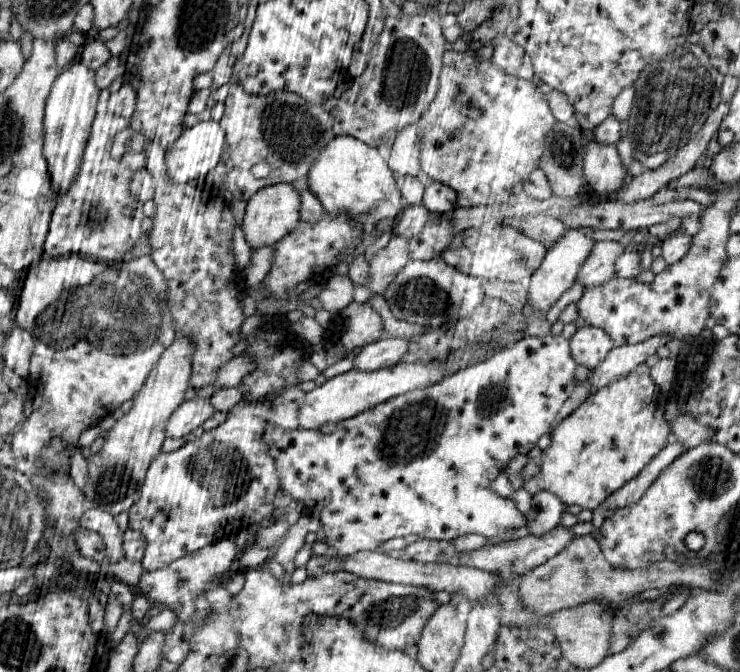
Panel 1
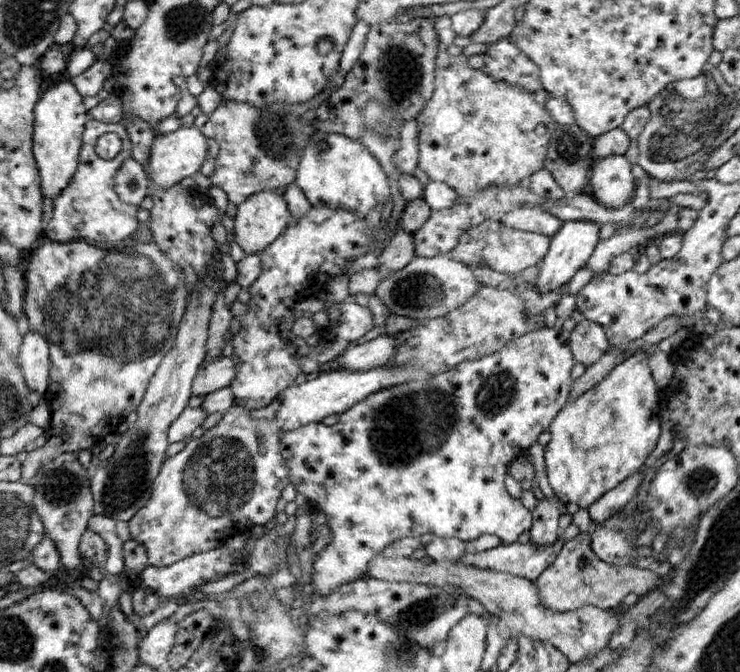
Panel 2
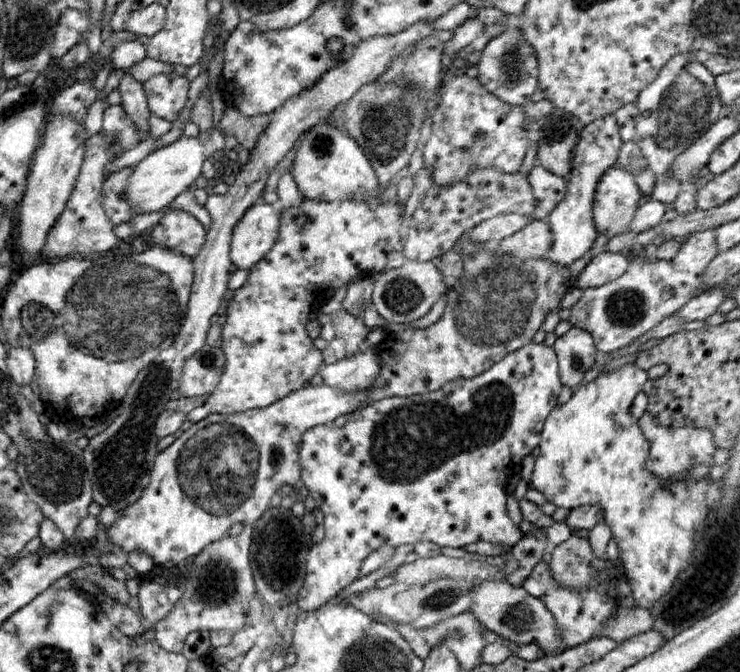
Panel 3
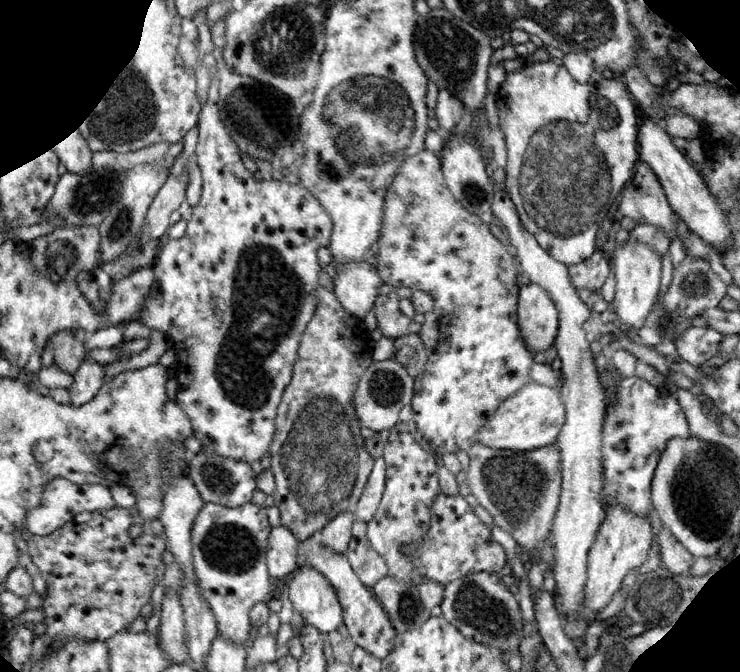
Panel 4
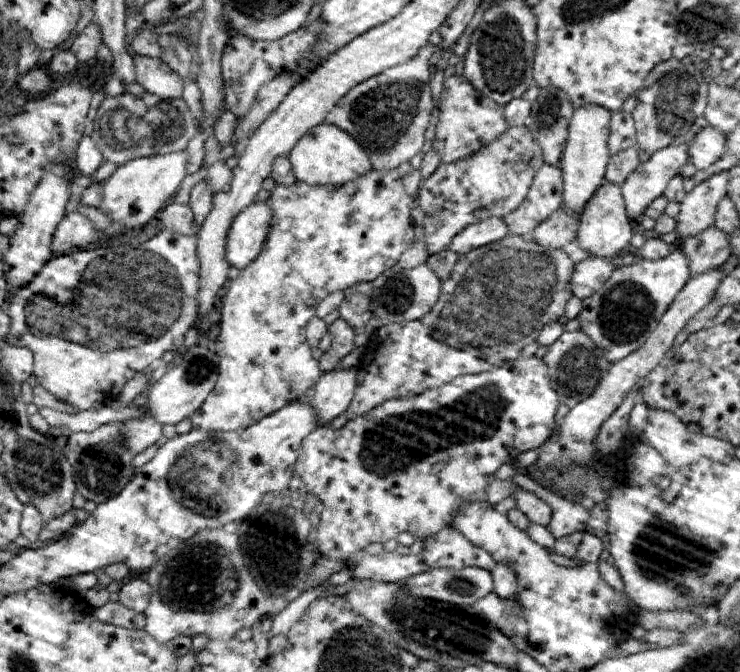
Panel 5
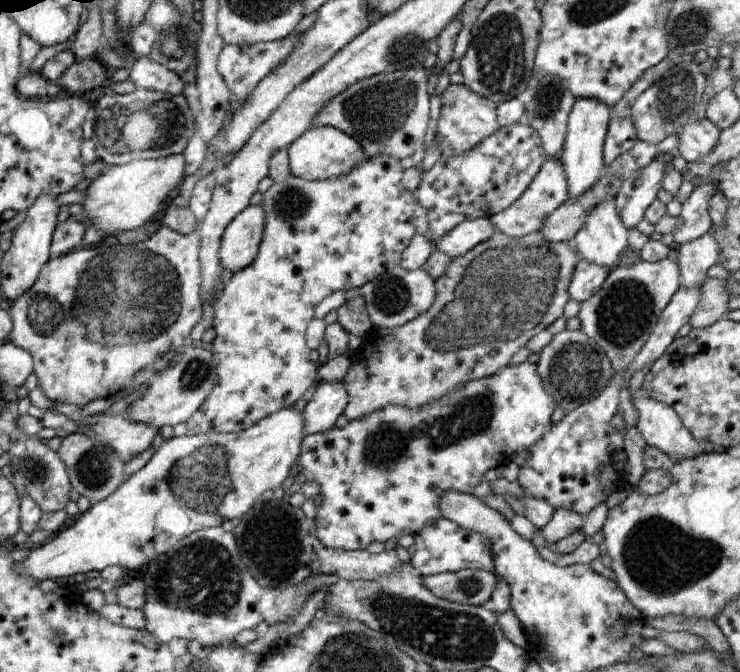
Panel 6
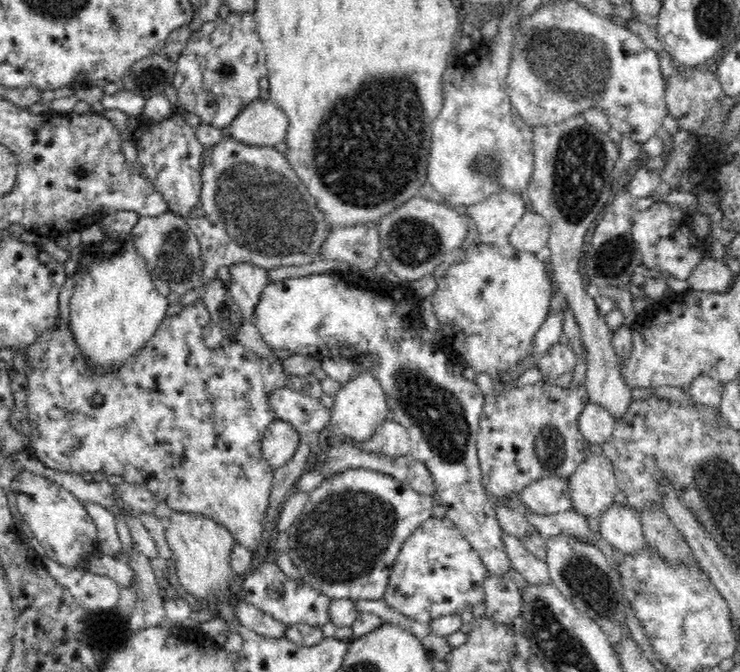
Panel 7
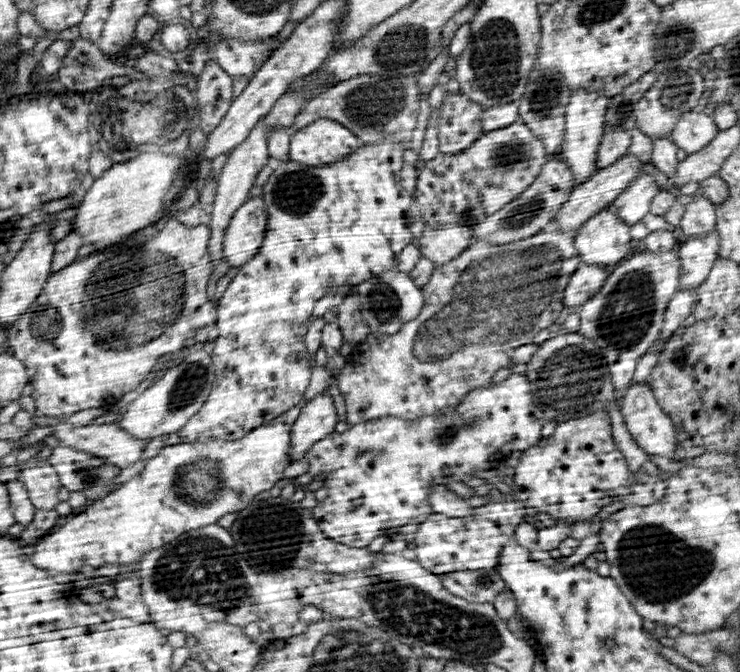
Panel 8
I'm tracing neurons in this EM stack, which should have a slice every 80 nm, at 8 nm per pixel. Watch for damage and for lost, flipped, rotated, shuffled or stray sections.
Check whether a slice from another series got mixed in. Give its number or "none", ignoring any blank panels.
7

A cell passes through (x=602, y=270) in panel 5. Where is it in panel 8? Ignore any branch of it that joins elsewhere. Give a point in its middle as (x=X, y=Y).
(x=586, y=282)

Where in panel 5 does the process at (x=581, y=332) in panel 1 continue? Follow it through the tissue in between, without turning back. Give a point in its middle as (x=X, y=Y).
(x=575, y=364)

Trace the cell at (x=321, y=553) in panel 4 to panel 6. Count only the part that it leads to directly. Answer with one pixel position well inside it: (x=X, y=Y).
(x=589, y=120)

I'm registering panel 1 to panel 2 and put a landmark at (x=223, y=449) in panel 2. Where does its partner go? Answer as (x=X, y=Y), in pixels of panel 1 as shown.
(x=221, y=449)

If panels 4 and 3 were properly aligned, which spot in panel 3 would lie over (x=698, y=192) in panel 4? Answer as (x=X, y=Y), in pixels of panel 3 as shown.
(x=34, y=196)

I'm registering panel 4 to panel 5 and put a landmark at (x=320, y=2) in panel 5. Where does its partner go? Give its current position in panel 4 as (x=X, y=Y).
(x=656, y=515)

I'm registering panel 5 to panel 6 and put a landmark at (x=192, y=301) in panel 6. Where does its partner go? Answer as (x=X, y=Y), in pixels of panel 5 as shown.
(x=192, y=301)

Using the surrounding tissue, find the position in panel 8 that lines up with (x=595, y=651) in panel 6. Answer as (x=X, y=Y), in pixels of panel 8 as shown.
(x=596, y=652)

